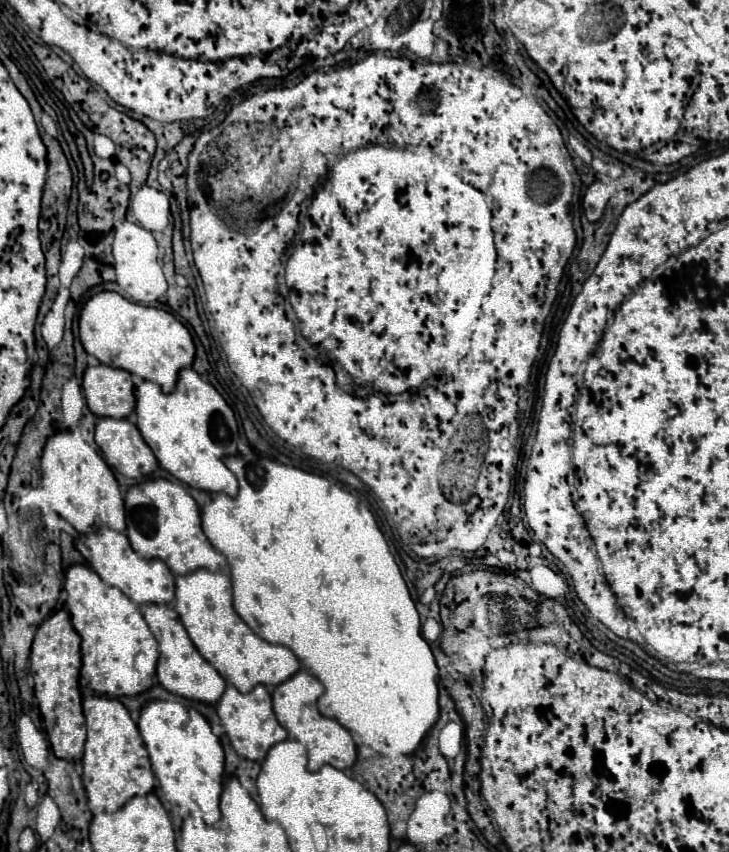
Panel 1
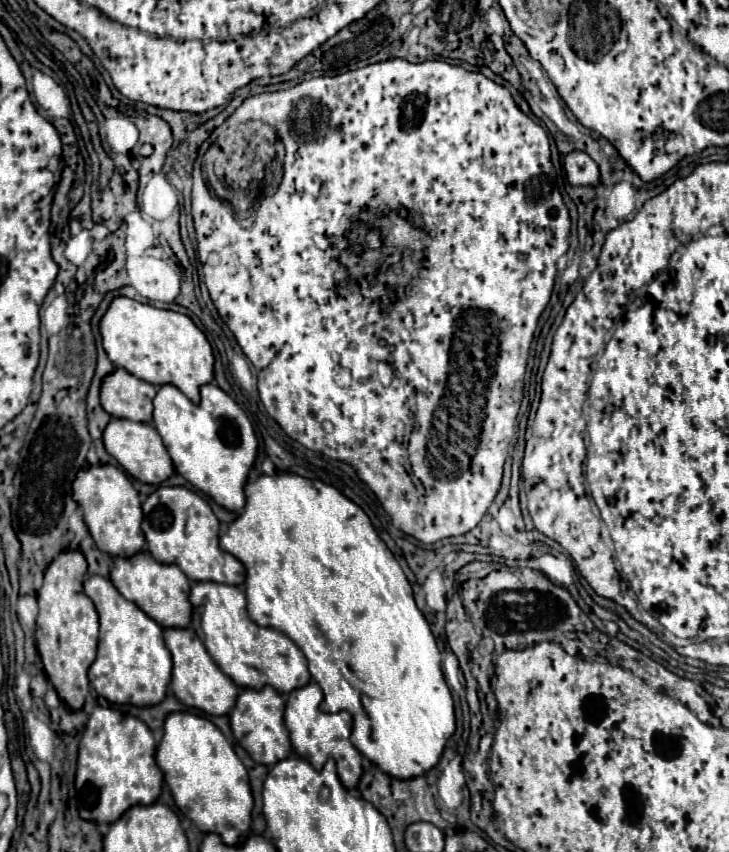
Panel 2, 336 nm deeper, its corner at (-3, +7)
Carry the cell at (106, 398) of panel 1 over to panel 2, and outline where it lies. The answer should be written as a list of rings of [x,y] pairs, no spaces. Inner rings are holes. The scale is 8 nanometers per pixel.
[[[114,368],[102,378],[100,404],[110,416],[128,418],[134,422],[150,422],[152,398],[156,396],[156,390],[158,386],[132,376],[124,368]]]

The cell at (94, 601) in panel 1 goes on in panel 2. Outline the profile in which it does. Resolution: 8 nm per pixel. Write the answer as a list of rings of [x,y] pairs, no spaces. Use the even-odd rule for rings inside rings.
[[[88,576],[84,580],[84,592],[92,598],[100,616],[98,656],[88,670],[92,688],[112,704],[158,704],[166,696],[172,674],[172,658],[164,644],[160,624],[146,616],[136,604],[124,600],[104,576]]]

